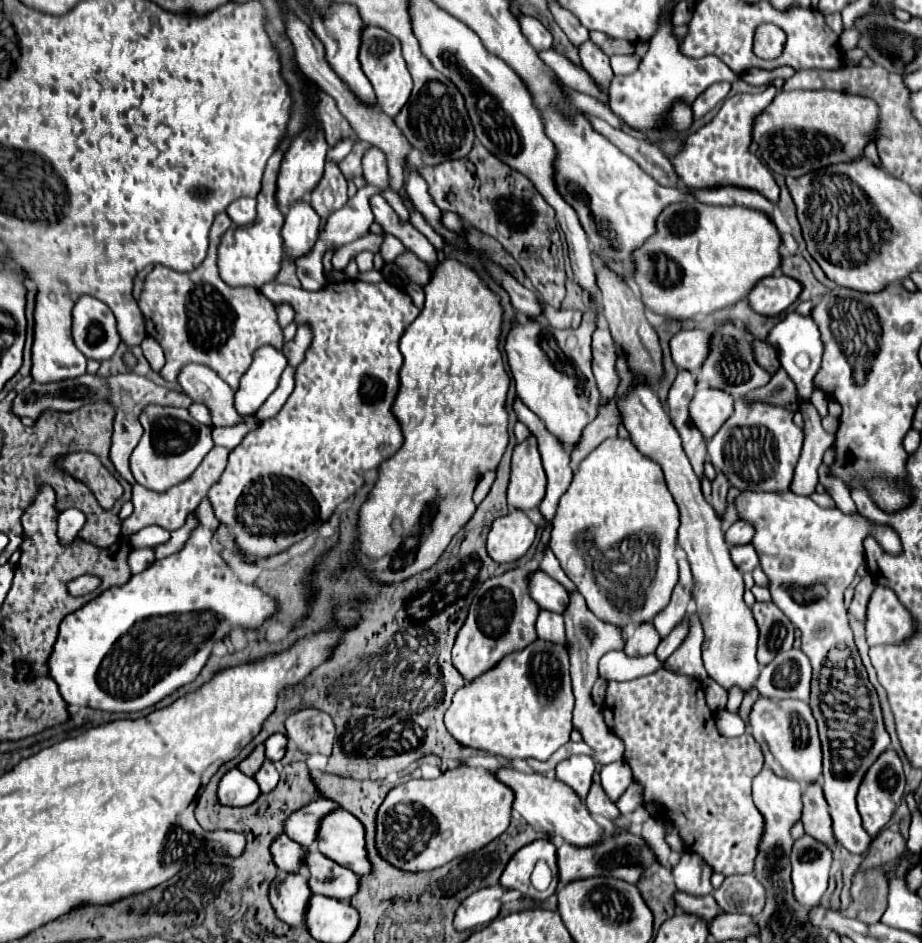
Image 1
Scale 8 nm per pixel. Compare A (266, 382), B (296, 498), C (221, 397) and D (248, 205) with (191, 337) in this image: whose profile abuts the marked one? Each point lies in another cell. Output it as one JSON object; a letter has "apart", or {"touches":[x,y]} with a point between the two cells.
{"A":{"touches":[252,359]},"B":{"touches":[266,297]},"C":{"touches":[207,367]},"D":{"touches":[229,217]}}

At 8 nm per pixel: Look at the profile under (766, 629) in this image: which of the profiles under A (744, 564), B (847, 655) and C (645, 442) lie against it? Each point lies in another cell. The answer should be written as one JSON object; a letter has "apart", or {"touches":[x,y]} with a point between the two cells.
{"A":"apart","B":{"touches":[783,612]},"C":{"touches":[758,636]}}

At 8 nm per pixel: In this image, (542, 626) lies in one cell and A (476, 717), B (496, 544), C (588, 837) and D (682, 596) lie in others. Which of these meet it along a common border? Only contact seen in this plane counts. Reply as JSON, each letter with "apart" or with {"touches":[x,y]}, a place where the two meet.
{"A":{"touches":[550,641]},"B":"apart","C":"apart","D":"apart"}

